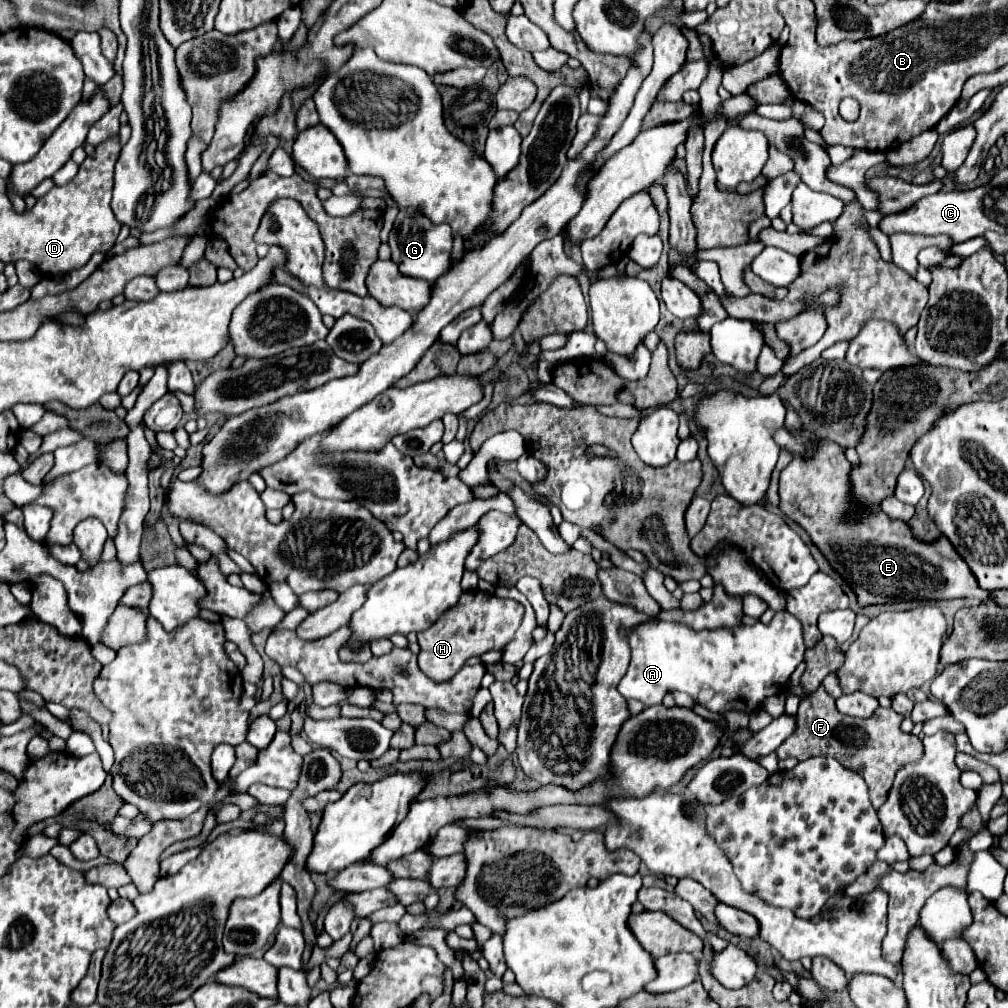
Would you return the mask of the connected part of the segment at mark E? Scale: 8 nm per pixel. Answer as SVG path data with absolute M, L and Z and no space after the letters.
M820 439L820 449L816 449L816 453L808 457L808 461L796 461L794 457L780 473L780 509L792 521L796 521L800 527L808 531L808 535L818 545L818 549L824 553L824 557L832 563L832 567L840 571L844 579L850 581L854 593L858 595L860 605L898 603L898 601L912 601L912 599L922 599L922 601L960 599L960 597L978 597L982 601L990 599L990 593L978 587L970 567L956 553L956 549L950 545L946 537L940 537L932 545L920 543L912 537L910 527L904 521L890 521L882 511L862 513L856 525L848 525L846 523L846 515L850 513L848 473L850 473L850 463L844 457L844 449L830 439Z

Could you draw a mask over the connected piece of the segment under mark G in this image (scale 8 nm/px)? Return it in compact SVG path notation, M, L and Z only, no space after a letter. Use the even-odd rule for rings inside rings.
M400 209L388 239L388 245L392 249L392 261L398 265L400 273L424 279L428 283L436 281L436 277L446 273L446 269L450 267L452 243L452 227L448 223L432 225L432 221L428 221L428 217L420 213L420 209Z

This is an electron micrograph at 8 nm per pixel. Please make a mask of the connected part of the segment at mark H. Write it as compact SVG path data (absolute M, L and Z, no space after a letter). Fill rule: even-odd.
M480 589L464 591L460 601L440 617L428 631L418 633L418 665L432 681L450 681L472 657L486 651L502 651L518 631L524 617L524 605L514 599L500 599Z

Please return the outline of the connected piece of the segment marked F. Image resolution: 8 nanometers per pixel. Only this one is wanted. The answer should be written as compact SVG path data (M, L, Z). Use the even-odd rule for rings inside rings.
M822 684L814 693L802 697L796 717L798 717L798 729L776 749L778 759L796 757L798 761L802 761L816 755L824 755L824 757L830 755L838 759L846 769L852 769L864 777L870 789L870 801L876 809L884 805L888 797L888 789L892 787L892 781L896 777L896 771L924 757L922 739L918 735L904 733L900 729L900 723L904 721L900 713L896 713L894 709L878 707L876 713L866 719L846 717L836 709L834 697L826 693Z

